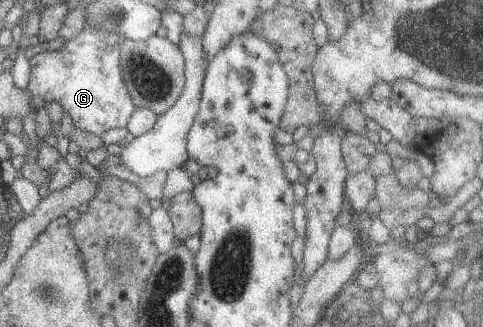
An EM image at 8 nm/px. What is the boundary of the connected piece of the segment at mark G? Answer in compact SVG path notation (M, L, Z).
M85 24L79 33L64 41L59 50L45 50L29 58L29 79L25 90L30 96L42 96L45 104L58 102L62 110L70 116L76 129L100 136L108 129L124 127L130 115L135 111L135 106L132 104L131 96L120 74L118 45L122 39L124 38L116 33L96 30Z

